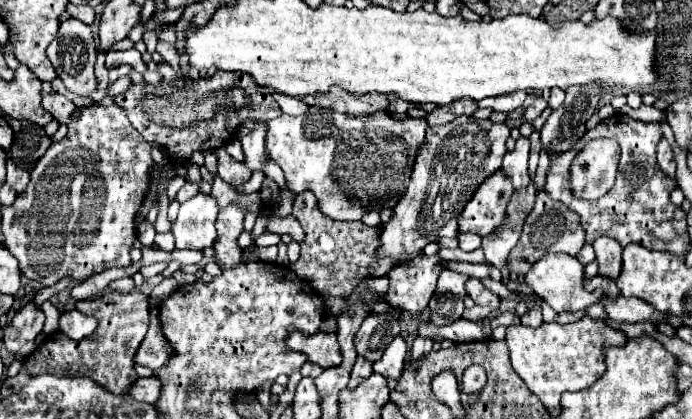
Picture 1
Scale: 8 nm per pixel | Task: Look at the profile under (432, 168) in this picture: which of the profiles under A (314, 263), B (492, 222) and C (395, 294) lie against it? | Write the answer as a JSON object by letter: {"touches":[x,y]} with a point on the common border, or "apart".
{"A":{"touches":[380,247]},"B":{"touches":[471,198]},"C":{"touches":[411,258]}}

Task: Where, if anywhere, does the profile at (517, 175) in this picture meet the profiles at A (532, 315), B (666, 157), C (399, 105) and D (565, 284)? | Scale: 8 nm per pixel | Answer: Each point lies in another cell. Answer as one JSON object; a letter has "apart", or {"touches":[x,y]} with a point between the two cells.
{"A":"apart","B":"apart","C":"apart","D":"apart"}

